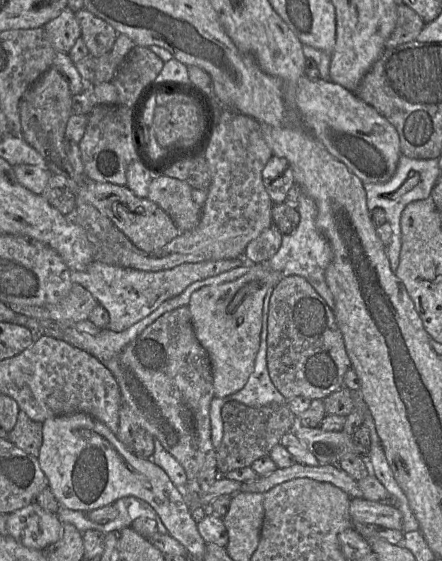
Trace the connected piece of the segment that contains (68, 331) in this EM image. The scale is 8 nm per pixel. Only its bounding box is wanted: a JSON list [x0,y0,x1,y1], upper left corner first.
[17,262,255,362]

